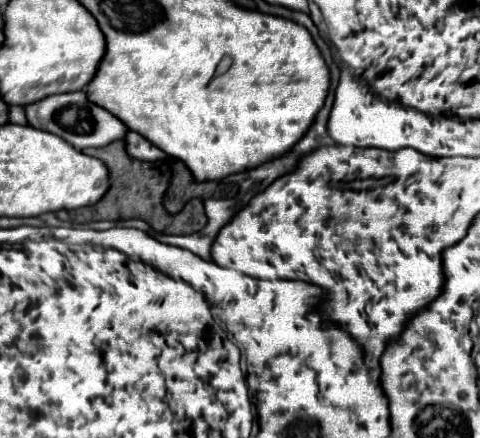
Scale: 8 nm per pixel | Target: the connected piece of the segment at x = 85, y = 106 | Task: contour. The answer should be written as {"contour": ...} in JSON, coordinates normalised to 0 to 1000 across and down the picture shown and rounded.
{"contour":[[[160,205],[160,210],[135,210],[135,215],[110,215],[98,224],[85,224],[60,242],[52,242],[52,265],[60,288],[106,301],[131,320],[140,320],[152,338],[173,342],[185,333],[219,333],[231,329],[235,320],[248,320],[260,311],[265,292],[240,269],[231,265],[223,251],[190,237],[177,219],[177,205]]]}

